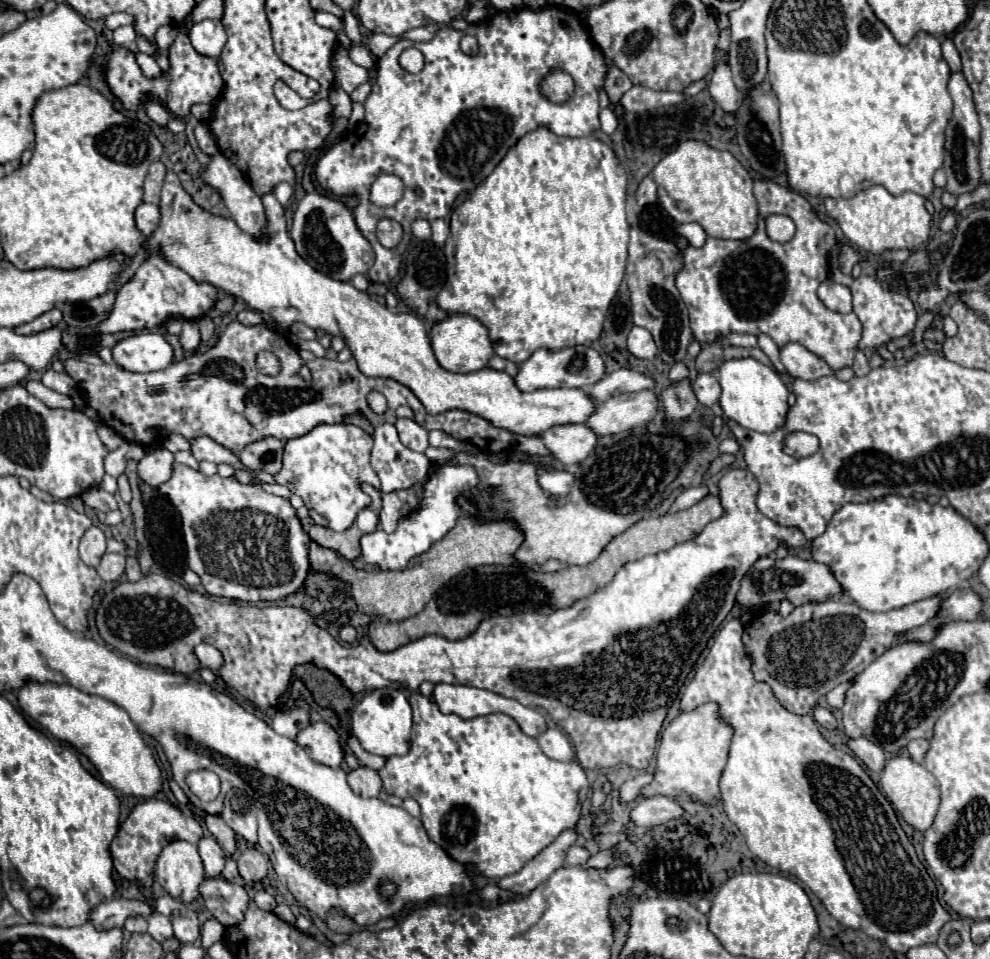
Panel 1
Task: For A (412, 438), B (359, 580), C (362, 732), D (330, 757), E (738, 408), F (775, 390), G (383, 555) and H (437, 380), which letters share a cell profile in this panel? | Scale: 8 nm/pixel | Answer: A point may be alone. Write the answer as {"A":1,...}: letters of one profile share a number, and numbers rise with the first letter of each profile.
{"A":1,"B":2,"C":3,"D":4,"E":5,"F":5,"G":6,"H":7}

